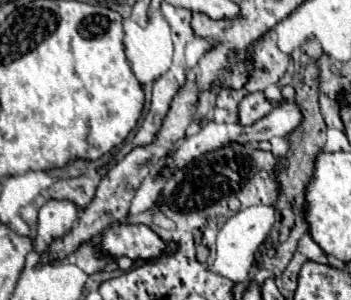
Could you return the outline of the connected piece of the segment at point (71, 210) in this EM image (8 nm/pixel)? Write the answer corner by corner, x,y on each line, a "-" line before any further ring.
50,200
40,208
38,216
38,234
34,238
34,250
38,256
46,254
46,246
54,242
54,238
62,238
68,234
78,220
78,208
64,200

